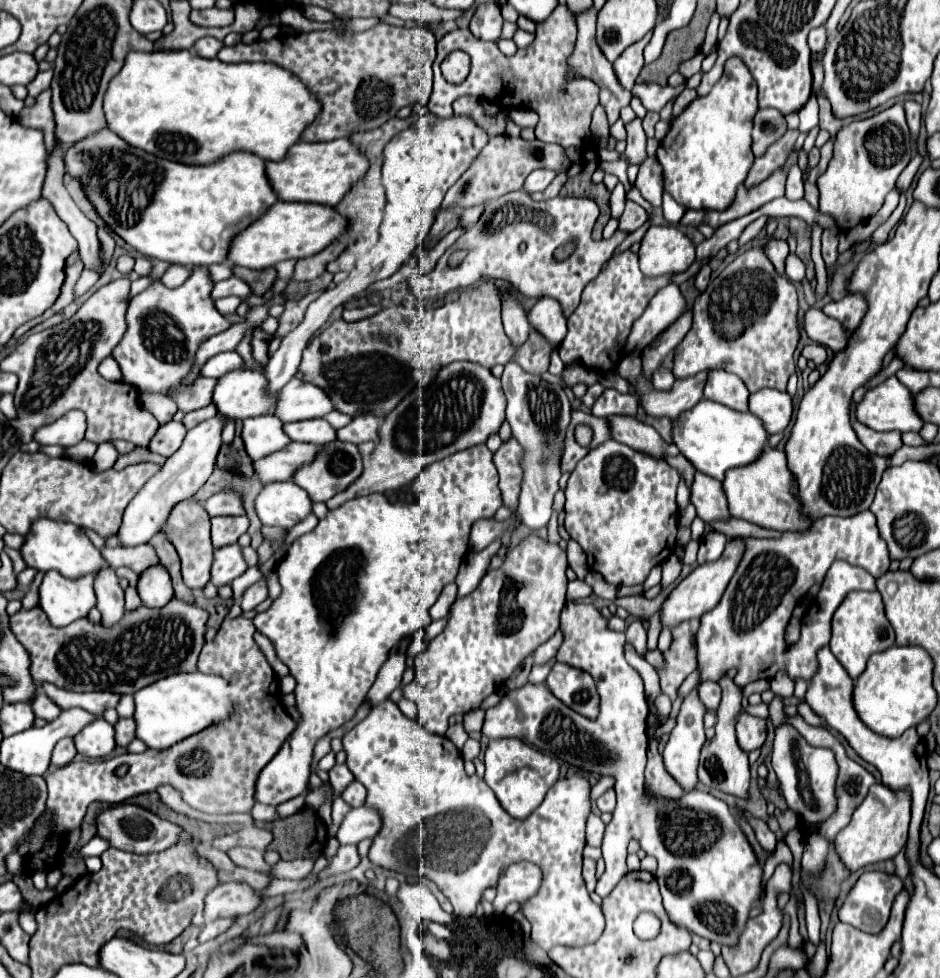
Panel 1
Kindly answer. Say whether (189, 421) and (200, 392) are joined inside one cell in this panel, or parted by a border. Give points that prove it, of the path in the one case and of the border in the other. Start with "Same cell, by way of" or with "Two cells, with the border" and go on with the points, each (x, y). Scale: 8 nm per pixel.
Two cells, with the border (185, 413), (193, 412), (194, 410), (199, 410), (211, 405)

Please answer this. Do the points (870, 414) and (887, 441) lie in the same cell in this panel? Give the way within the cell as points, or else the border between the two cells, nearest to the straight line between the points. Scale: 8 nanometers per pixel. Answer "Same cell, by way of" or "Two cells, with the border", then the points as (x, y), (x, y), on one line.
Two cells, with the border (853, 418), (855, 418), (858, 422), (865, 424), (866, 426), (868, 426), (868, 428), (871, 428), (872, 430), (898, 431), (901, 433)

